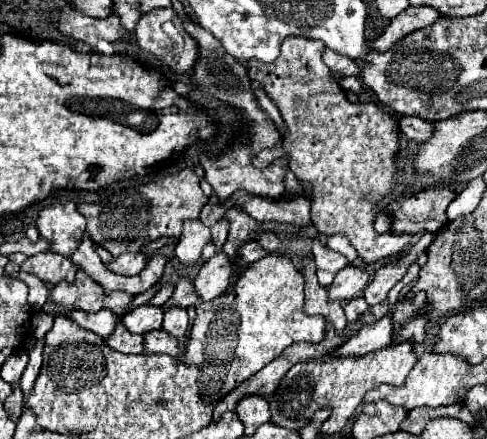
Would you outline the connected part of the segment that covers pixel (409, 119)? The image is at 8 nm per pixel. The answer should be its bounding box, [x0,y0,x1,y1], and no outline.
[399,116,433,142]

